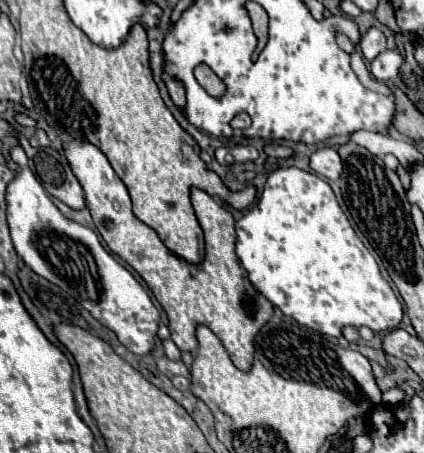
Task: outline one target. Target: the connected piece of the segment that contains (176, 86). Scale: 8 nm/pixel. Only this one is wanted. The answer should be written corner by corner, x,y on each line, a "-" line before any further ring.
162,70
162,80
164,80
166,88
168,88
168,94
170,94
174,106
182,112
182,110
184,110
184,104
186,104
186,90
184,90
184,84
182,84
178,78
170,76
166,70

